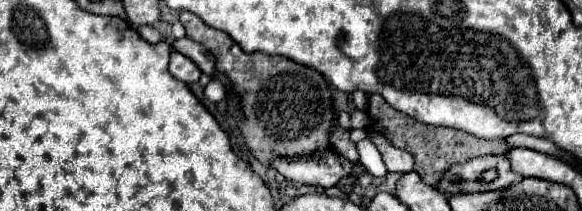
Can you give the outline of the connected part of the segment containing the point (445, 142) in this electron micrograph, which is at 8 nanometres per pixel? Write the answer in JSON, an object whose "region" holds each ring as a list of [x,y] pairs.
{"region":[[[370,94],[368,116],[370,116],[368,128],[384,134],[386,138],[390,138],[396,148],[410,152],[416,160],[414,170],[430,186],[436,186],[440,174],[456,162],[466,162],[466,160],[470,160],[474,156],[482,156],[482,154],[506,154],[508,152],[508,146],[504,144],[504,140],[480,140],[480,138],[474,138],[472,134],[466,134],[462,130],[416,122],[408,114],[402,114],[402,112],[390,108],[388,102],[380,94]]]}

